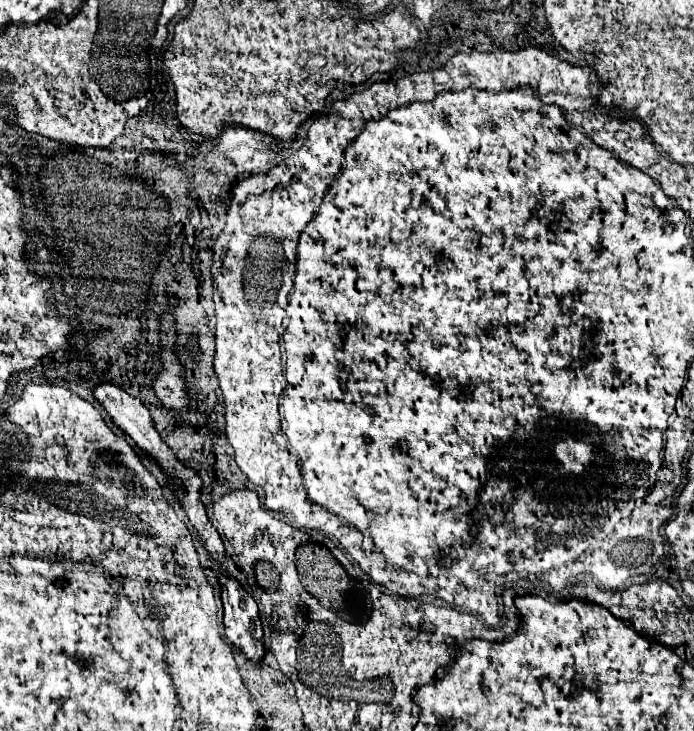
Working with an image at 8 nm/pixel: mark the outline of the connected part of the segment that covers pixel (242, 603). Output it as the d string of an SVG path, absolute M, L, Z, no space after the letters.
M230 577L220 579L224 603L226 639L240 649L250 663L258 665L264 657L264 631L258 617L258 605L250 595Z

